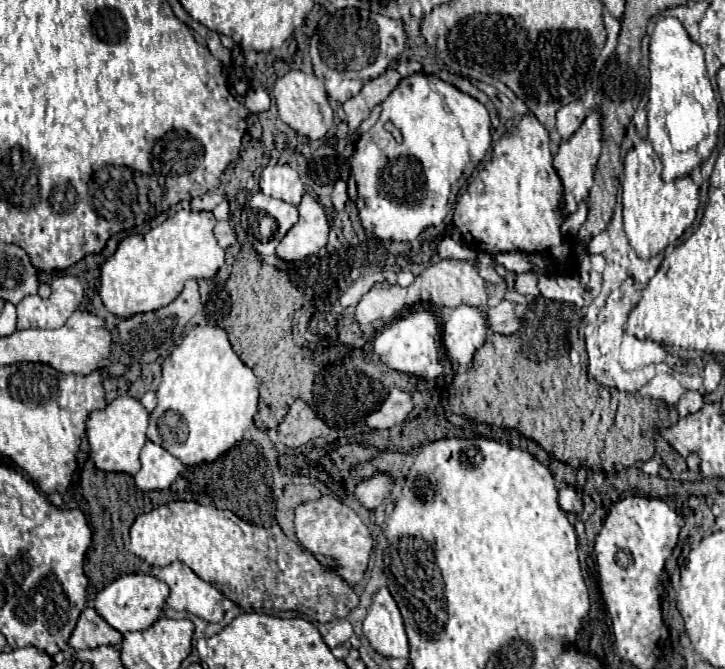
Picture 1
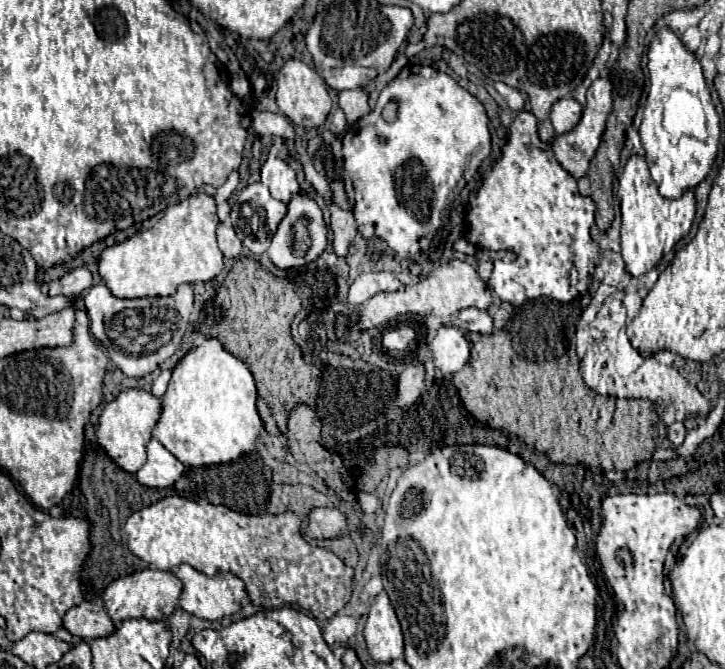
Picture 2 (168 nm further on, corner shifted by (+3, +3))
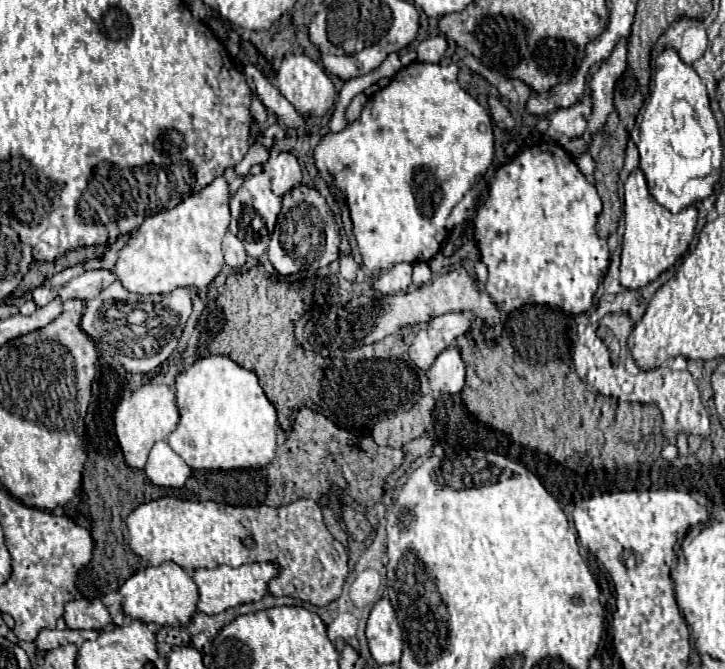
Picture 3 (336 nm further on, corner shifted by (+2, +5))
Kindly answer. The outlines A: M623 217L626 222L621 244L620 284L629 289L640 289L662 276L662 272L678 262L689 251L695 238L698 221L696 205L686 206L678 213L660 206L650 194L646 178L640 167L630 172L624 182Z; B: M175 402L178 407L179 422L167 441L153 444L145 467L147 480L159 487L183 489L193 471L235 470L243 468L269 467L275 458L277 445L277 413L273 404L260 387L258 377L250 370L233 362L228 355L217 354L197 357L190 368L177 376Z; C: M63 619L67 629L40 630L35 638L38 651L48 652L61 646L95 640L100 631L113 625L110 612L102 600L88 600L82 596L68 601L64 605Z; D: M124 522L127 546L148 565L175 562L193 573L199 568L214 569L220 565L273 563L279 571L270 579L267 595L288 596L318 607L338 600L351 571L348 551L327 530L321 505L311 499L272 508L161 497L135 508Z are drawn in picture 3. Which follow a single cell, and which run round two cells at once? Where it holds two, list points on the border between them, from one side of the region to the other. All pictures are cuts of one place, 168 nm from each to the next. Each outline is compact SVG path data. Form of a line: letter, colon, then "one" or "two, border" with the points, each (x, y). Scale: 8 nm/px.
A: one
B: two, border (167, 441), (169, 446), (192, 471)
C: two, border (67, 628), (95, 629), (98, 632)
D: one

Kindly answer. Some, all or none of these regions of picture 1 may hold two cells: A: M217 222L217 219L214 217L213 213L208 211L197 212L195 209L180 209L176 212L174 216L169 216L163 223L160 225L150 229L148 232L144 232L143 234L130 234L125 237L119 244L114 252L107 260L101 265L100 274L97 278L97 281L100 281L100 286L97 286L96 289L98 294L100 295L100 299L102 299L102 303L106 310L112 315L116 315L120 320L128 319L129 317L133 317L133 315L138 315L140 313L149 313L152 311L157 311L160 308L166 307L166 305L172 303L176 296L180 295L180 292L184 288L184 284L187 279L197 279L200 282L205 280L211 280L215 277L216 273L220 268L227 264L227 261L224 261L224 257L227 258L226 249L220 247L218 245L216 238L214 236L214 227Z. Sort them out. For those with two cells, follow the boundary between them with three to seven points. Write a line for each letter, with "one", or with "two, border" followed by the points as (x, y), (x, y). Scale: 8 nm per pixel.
A: one

